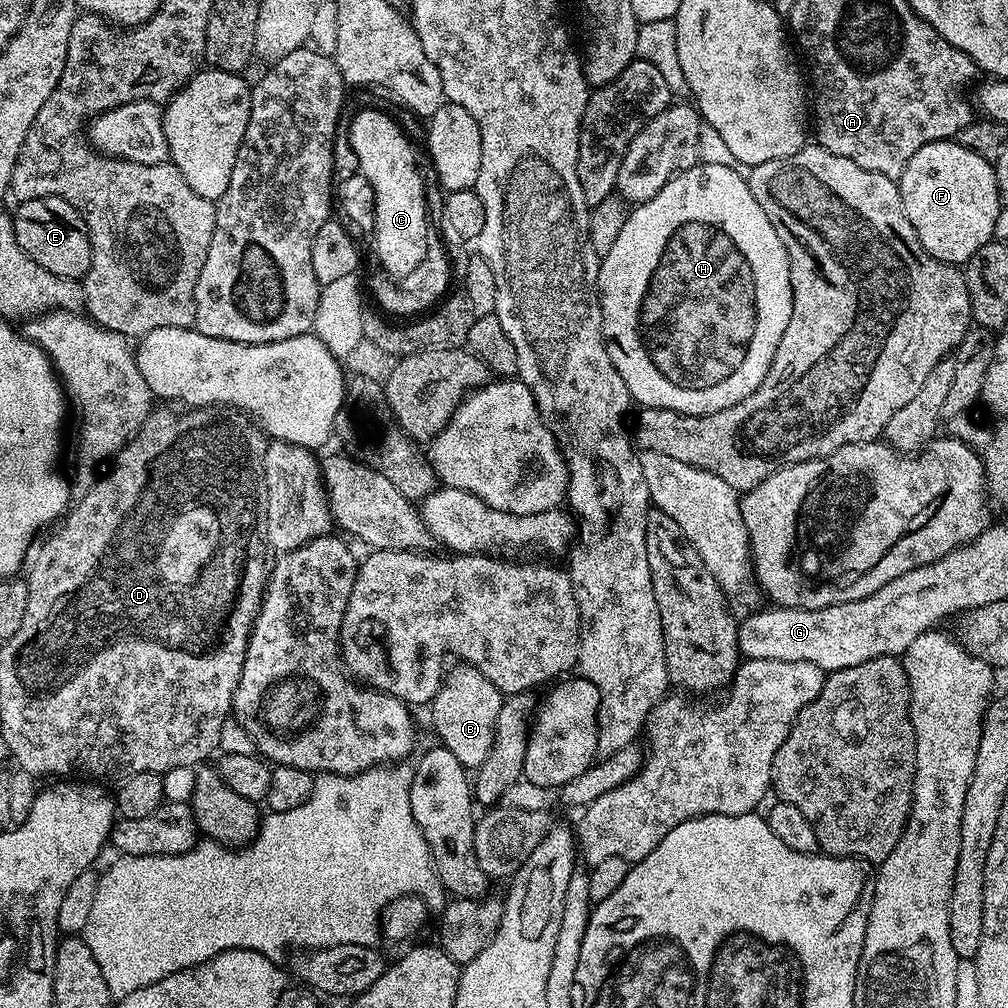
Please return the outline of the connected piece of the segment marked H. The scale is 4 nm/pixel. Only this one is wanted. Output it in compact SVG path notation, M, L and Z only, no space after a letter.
M703 162L692 168L678 171L649 201L637 203L629 211L622 230L618 230L618 238L614 246L600 261L600 273L596 279L596 291L600 294L602 310L602 330L604 343L608 346L610 362L622 374L622 382L626 382L626 390L637 405L646 408L674 410L683 416L705 416L718 410L726 410L726 406L734 406L754 394L766 378L766 370L770 370L770 362L774 362L774 350L778 350L778 342L782 342L782 334L786 334L786 325L790 323L792 309L792 287L790 286L790 261L786 254L786 246L782 246L782 238L774 234L774 226L770 226L770 218L754 202L754 194L750 194L747 179L740 172L726 170L726 166L714 166Z

